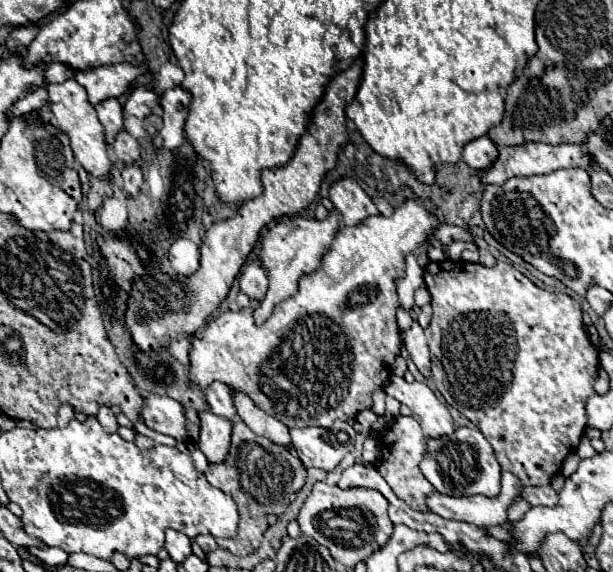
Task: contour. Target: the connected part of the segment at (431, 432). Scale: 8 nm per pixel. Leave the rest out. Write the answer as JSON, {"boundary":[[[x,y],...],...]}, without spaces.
{"boundary":[[[391,376],[385,392],[399,402],[407,404],[413,418],[421,424],[425,438],[441,438],[455,432],[455,422],[443,402],[437,400],[433,390],[423,382],[405,382],[399,376]]]}

